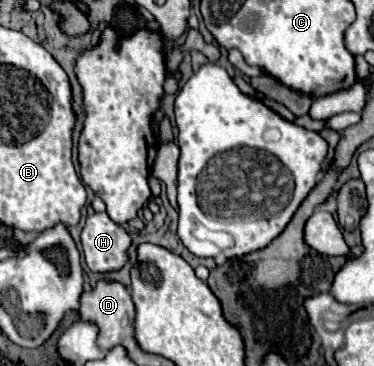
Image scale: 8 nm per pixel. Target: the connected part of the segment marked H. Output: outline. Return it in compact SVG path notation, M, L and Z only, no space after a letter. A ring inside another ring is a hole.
M106 212L90 214L80 238L86 264L92 272L110 272L124 266L130 236Z

